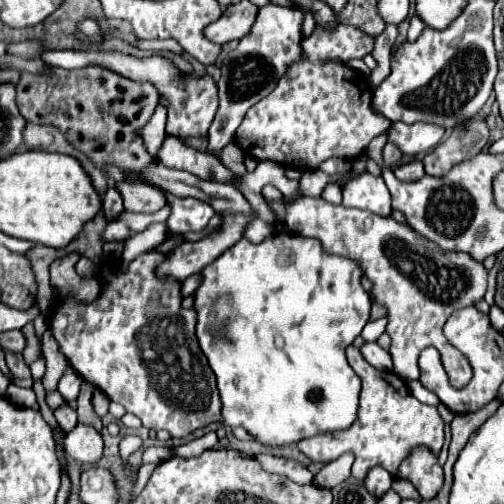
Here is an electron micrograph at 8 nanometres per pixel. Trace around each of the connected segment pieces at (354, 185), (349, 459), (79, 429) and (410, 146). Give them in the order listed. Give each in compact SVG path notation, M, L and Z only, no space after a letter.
M365 171L363 175L345 185L343 205L387 217L391 213L391 195L381 177L375 177Z
M343 455L343 457L339 457L337 461L327 463L327 465L315 475L313 481L315 481L319 487L333 489L335 485L343 483L343 481L349 477L351 463L353 463L353 455Z
M77 425L65 435L65 453L81 465L95 465L103 457L103 437L89 425Z
M393 123L385 133L389 143L395 143L403 155L419 155L439 145L445 129L431 123Z

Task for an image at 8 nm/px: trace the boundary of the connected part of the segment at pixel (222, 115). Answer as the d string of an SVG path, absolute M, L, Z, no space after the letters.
M271 3L259 7L251 31L239 41L239 45L233 51L227 53L227 57L221 63L221 79L217 83L219 109L213 125L209 127L207 147L209 155L219 153L225 145L235 141L235 131L241 125L247 109L275 89L275 83L287 73L287 67L291 67L291 63L299 63L299 59L303 59L301 49L303 15L305 13L295 7L281 7Z

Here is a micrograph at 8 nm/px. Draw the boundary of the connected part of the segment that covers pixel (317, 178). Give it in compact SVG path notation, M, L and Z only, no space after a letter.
M305 171L301 177L301 195L319 197L327 183L335 183L339 177L329 177L323 171Z

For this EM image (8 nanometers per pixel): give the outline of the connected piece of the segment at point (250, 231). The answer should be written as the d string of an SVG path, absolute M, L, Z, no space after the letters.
M253 219L251 223L249 223L249 227L247 227L247 231L243 231L243 237L247 239L247 241L251 241L251 243L261 243L265 237L269 237L271 235L271 225L267 223L267 221L263 221L263 219Z

